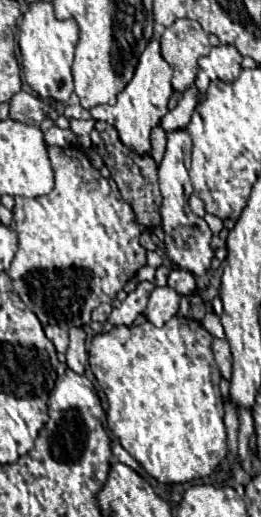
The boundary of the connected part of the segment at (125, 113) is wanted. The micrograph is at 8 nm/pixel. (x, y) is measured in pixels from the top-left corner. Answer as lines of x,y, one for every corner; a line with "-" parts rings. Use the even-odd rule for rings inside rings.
153,36
149,40
149,44
145,46
145,52
141,52
141,56
139,56
133,80
123,88
123,92
117,94
117,104
115,106
95,106
89,110
89,114
95,120
103,120
103,122
115,126
121,142
131,146
135,154
147,154
151,150
149,134
151,134
153,126
157,126
159,120
167,114
167,102
173,94
171,76
173,76
173,68
163,60
161,50
159,50
159,40

